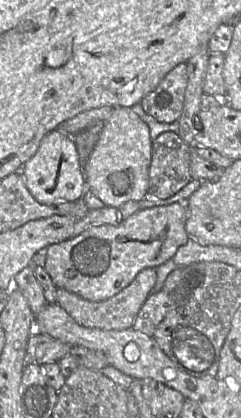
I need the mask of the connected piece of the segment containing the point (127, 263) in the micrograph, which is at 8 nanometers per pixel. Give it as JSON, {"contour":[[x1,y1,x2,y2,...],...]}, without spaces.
{"contour":[[186,201,140,209,117,225,92,227,78,236,48,246,43,268,57,288,66,289,89,301,104,301,128,286,144,268,156,268,172,259,178,248,188,241,186,218]]}

